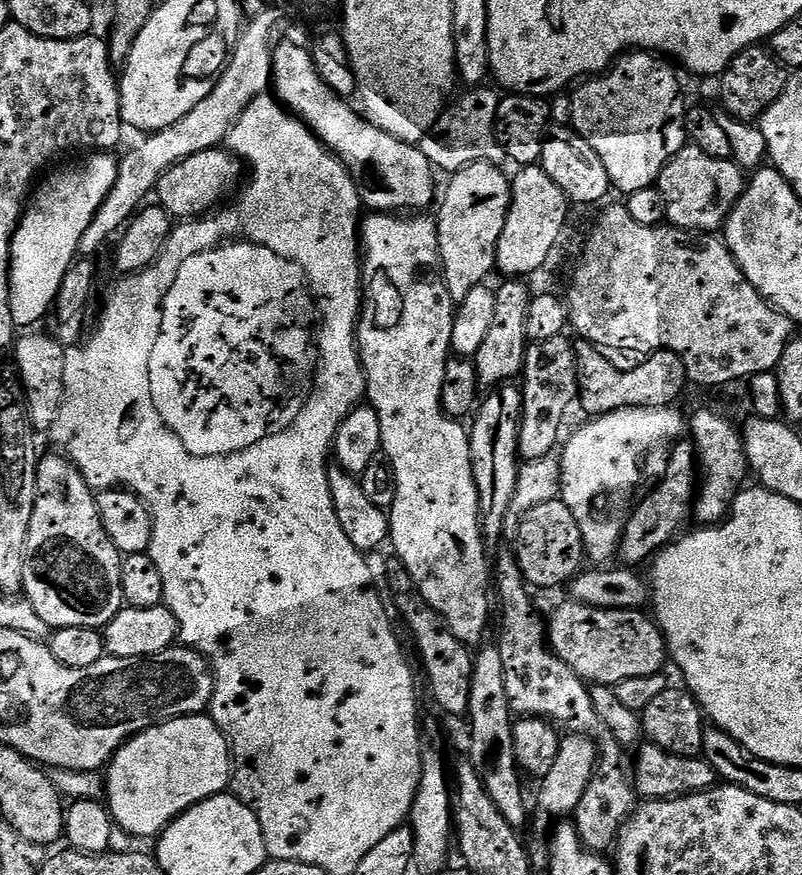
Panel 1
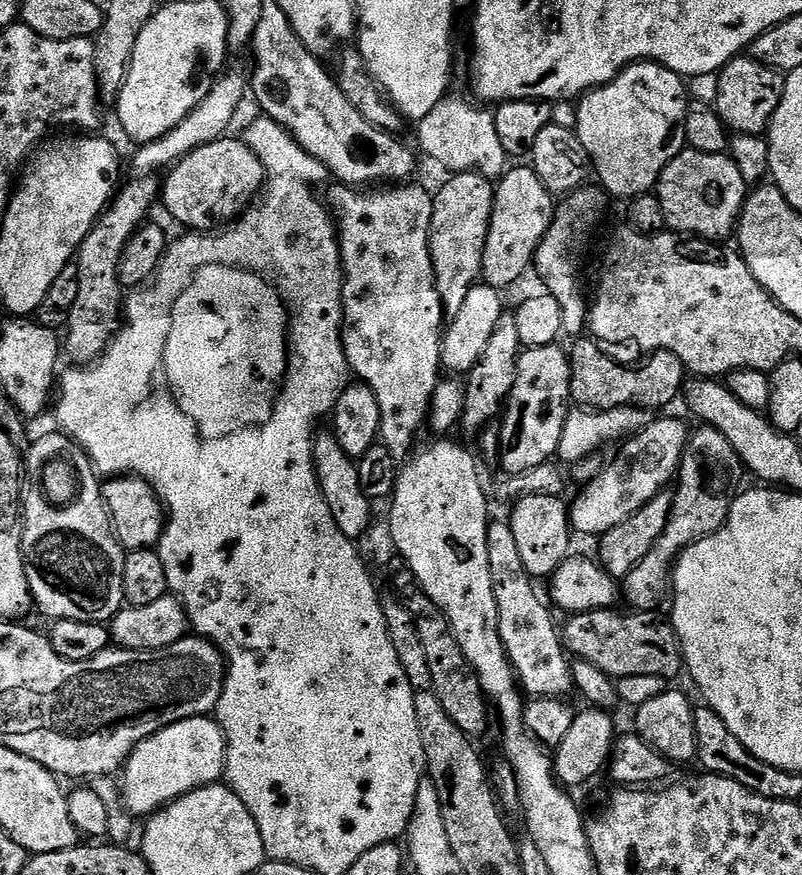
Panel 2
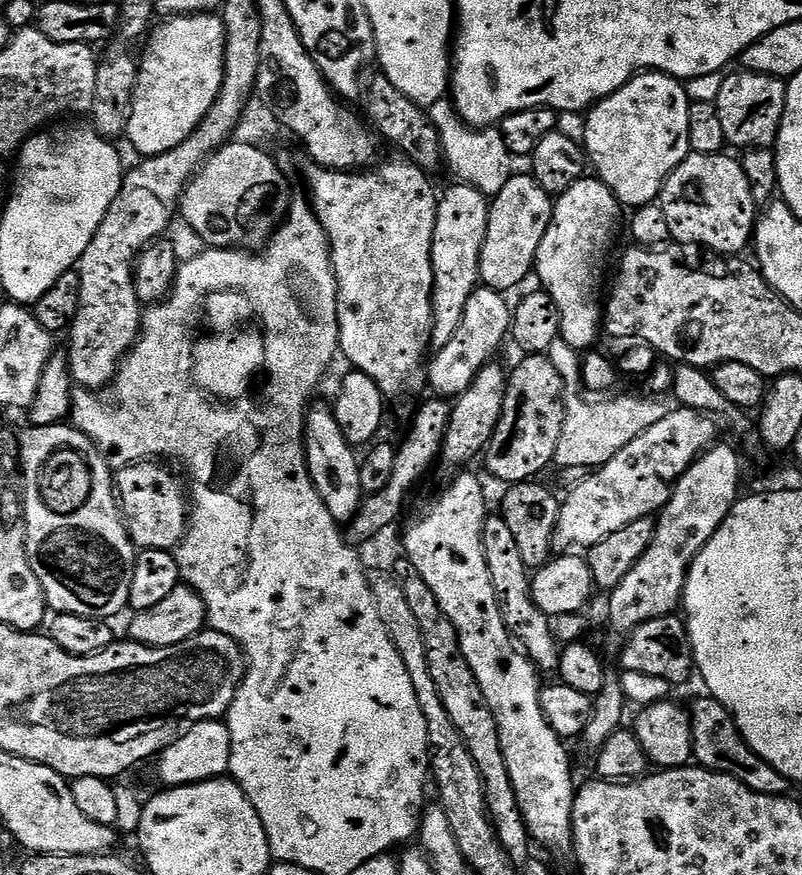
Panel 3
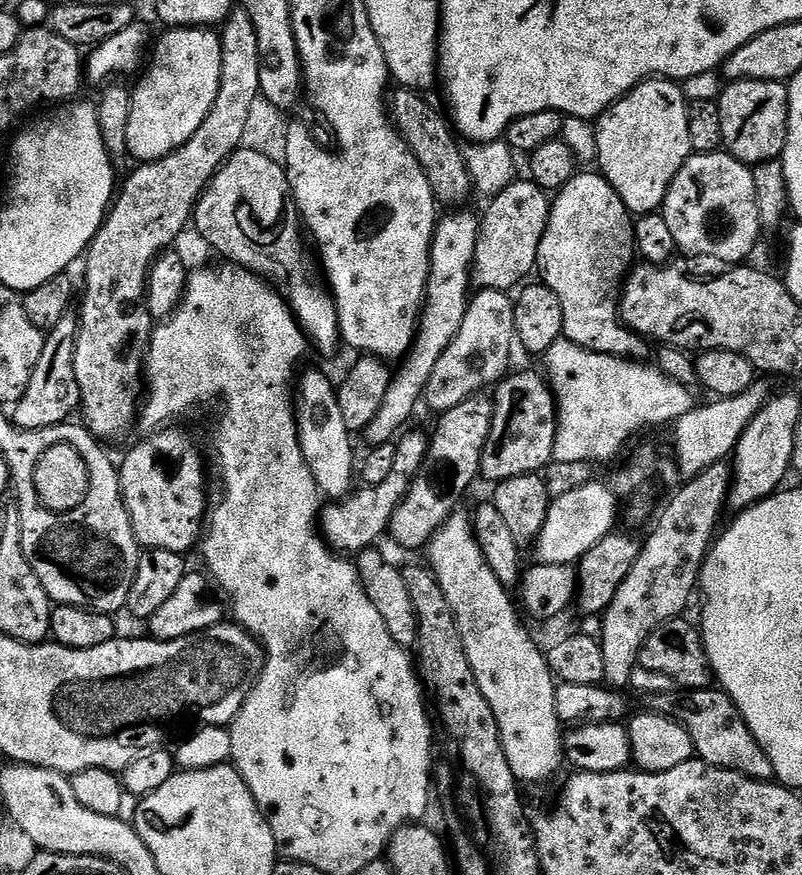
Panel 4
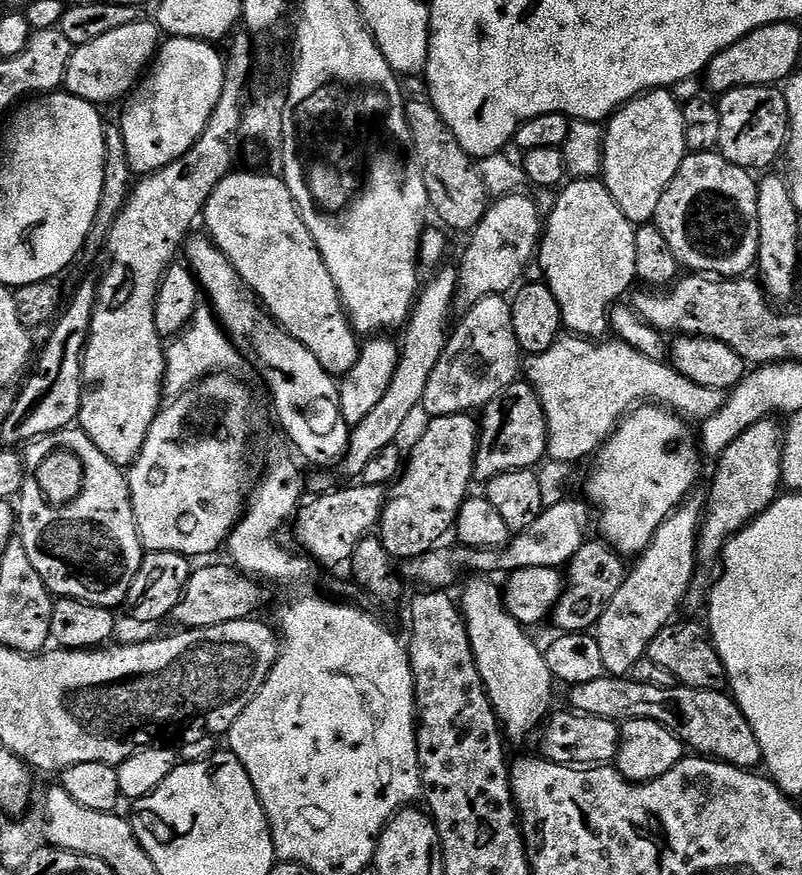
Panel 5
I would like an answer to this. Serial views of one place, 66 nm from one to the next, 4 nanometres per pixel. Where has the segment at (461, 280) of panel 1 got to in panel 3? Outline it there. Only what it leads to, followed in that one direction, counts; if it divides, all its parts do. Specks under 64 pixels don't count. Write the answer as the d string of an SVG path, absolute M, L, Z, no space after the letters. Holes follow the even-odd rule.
M453 183L448 193L439 197L436 205L434 238L432 239L432 339L433 349L439 350L454 338L458 322L470 294L481 283L480 255L486 242L488 209L490 200L485 193L479 192L469 184Z

